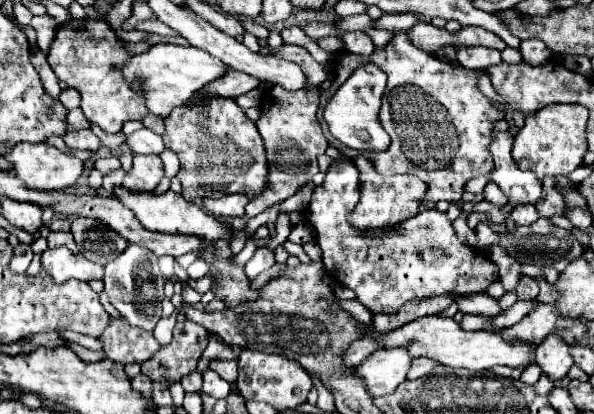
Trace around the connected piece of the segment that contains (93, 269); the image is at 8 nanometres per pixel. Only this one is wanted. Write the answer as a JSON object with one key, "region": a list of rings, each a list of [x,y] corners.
{"region":[[[67,246],[45,250],[41,254],[41,266],[57,284],[69,278],[83,282],[103,278],[103,266],[87,260],[83,254],[73,254]]]}

